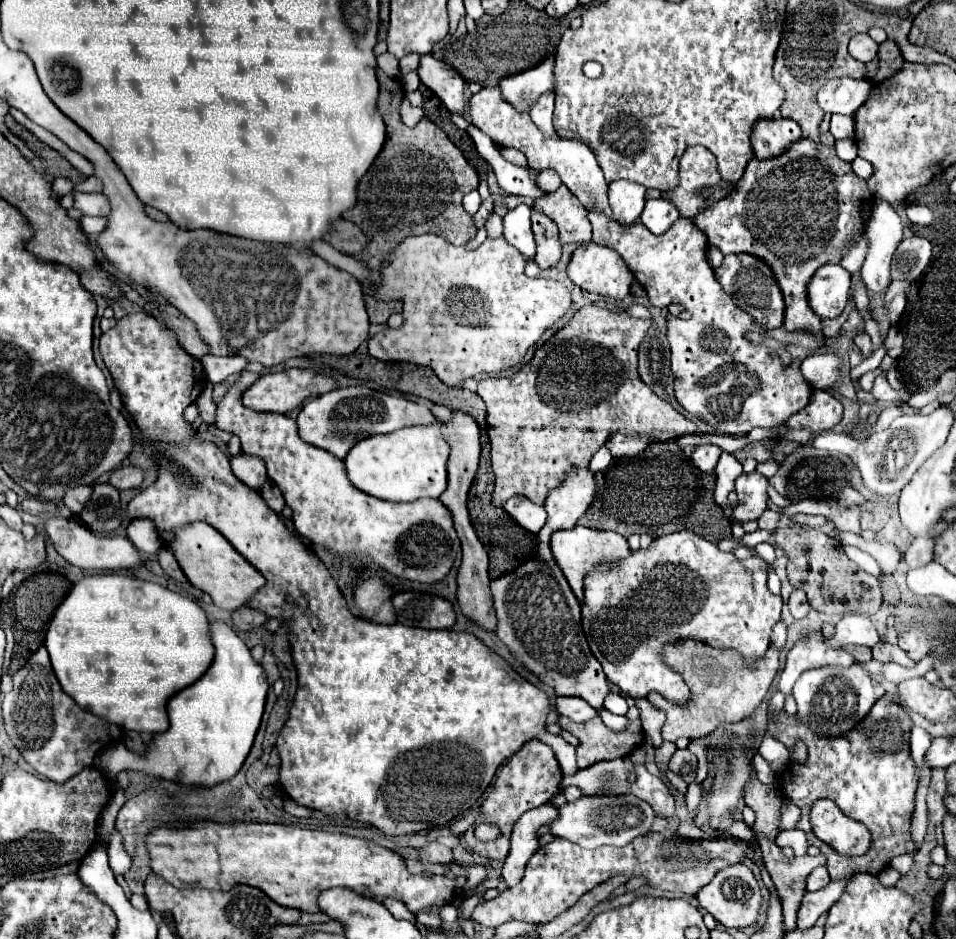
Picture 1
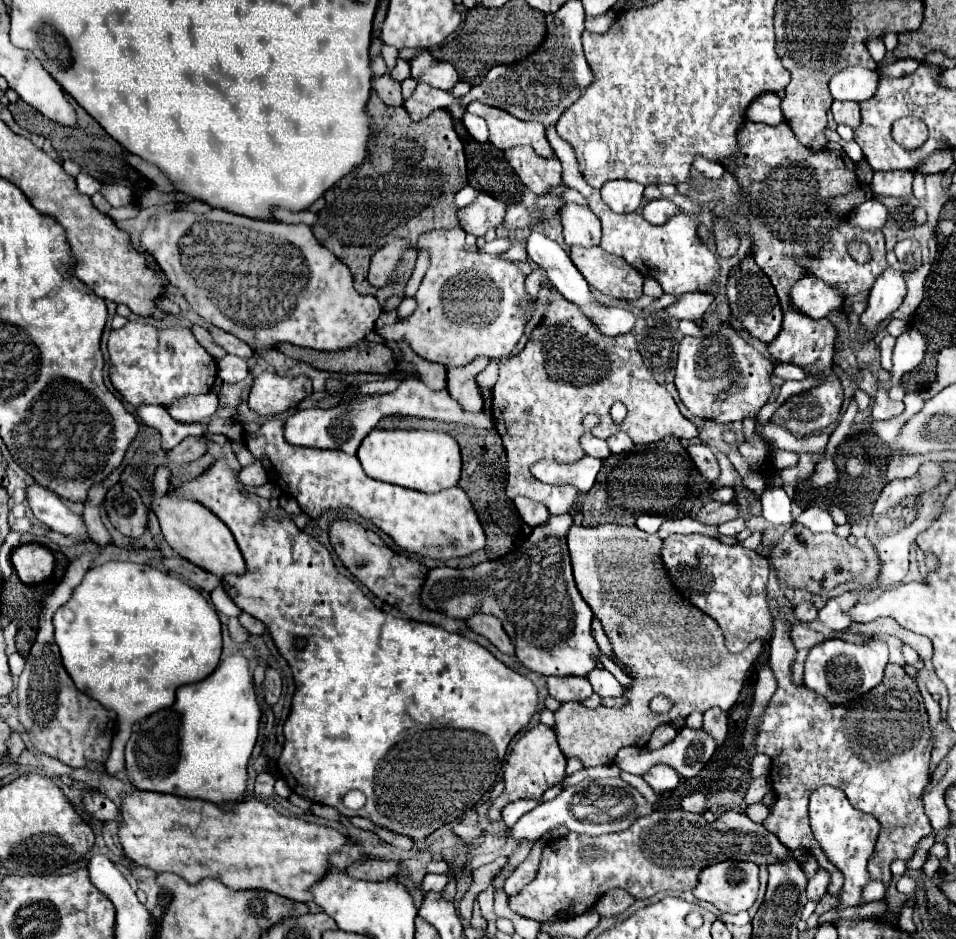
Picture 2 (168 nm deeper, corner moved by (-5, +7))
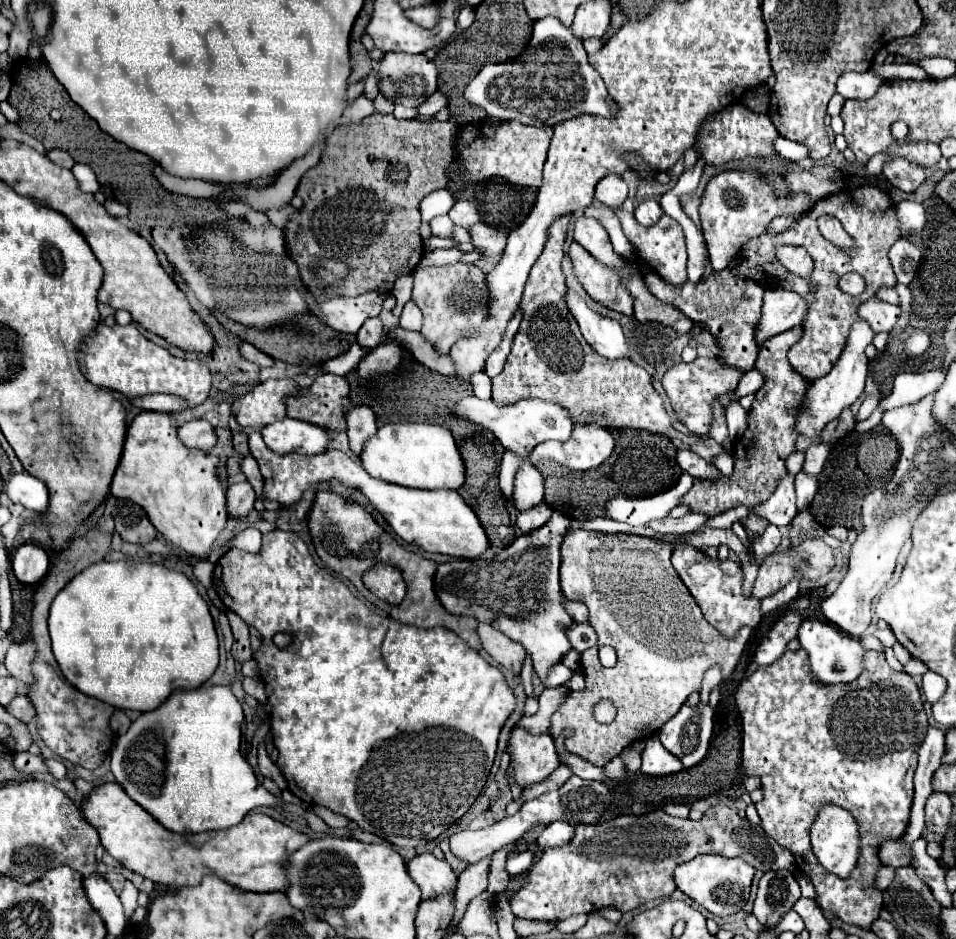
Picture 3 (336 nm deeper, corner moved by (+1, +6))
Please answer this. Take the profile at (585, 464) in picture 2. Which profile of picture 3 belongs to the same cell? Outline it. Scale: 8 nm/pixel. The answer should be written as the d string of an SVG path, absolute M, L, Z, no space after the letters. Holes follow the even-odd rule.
M574 427L570 441L544 441L540 443L530 461L538 467L544 461L554 461L570 471L588 471L598 467L614 451L614 437L608 429Z

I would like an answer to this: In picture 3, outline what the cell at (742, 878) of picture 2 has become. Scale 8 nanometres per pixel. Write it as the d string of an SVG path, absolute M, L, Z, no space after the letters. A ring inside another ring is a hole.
M702 855L702 857L694 857L688 863L678 865L678 869L674 871L674 881L682 893L686 893L692 901L702 905L706 911L718 917L728 917L728 915L736 915L746 905L750 897L750 883L754 871L756 869L752 865L746 865L746 861L742 861L740 857L726 859L720 855Z

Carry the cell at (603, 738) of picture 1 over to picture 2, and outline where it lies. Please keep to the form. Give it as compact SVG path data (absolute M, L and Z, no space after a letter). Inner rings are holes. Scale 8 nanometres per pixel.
M600 524L596 528L570 526L568 532L568 548L572 558L572 570L576 586L582 598L592 608L594 616L602 622L606 636L612 644L612 658L620 668L634 678L632 686L624 688L624 698L628 700L622 708L586 708L582 704L562 704L554 712L554 732L558 738L558 746L566 758L580 758L580 762L588 766L610 766L620 748L644 747L652 732L660 724L672 724L678 716L688 716L694 710L706 712L708 708L722 708L728 712L744 686L746 674L752 668L754 660L762 652L762 640L754 640L740 654L732 654L724 646L724 638L720 626L704 612L700 612L694 604L676 594L674 584L660 560L662 538L656 534L646 534L636 526L618 526L618 524ZM666 696L672 702L672 708L664 714L656 714L650 710L650 698Z

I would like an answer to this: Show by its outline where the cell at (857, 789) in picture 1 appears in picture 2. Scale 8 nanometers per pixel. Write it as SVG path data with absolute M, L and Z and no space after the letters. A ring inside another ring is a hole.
M776 616L772 622L770 666L778 688L760 714L752 740L754 754L766 754L772 760L770 778L776 800L764 820L764 828L776 834L790 850L808 850L818 866L830 874L828 894L838 896L844 878L814 840L808 824L808 798L824 784L840 788L854 808L872 814L880 822L880 838L868 860L868 874L872 880L890 886L892 860L910 858L916 844L932 832L922 806L922 792L930 780L928 764L932 752L924 698L914 678L900 664L888 664L882 682L872 692L866 692L852 704L832 706L804 684L794 684L794 660L796 648L790 640L790 624Z

